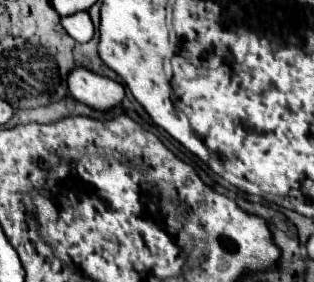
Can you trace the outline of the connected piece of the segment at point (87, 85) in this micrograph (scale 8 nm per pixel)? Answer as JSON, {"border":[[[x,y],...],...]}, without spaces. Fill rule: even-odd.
{"border":[[[76,67],[68,75],[68,89],[80,101],[96,111],[106,111],[124,99],[124,87],[100,73]]]}

